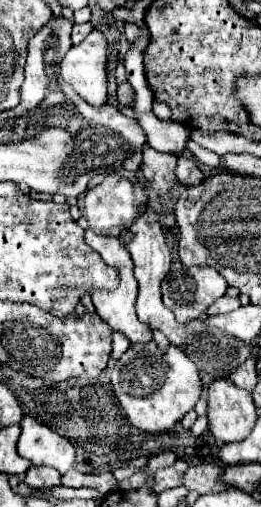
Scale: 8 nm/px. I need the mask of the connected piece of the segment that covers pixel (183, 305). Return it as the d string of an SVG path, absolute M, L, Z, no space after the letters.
M182 268L176 270L176 274L170 272L162 280L162 302L174 312L178 322L190 322L194 318L202 318L208 306L226 294L226 288L226 280L214 268Z

